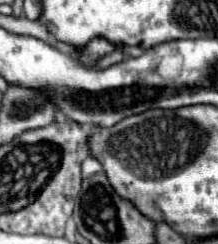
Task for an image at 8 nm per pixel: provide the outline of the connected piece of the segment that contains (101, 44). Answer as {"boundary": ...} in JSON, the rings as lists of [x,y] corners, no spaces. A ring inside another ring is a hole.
{"boundary":[[[93,38],[93,40],[85,46],[85,50],[83,50],[83,54],[79,56],[79,60],[81,60],[83,64],[87,64],[87,66],[93,66],[93,62],[95,62],[99,56],[109,54],[109,52],[113,52],[113,50],[115,50],[115,46],[113,46],[111,42],[107,42],[105,38]]]}

